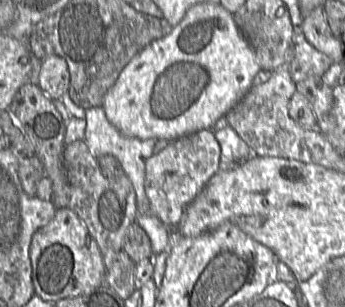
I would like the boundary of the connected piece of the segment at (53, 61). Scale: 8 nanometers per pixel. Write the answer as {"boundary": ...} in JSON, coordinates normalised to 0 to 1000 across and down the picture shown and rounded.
{"boundary":[[[142,179],[122,195],[110,283],[148,322],[177,326],[197,300],[203,241],[191,199],[165,182]]]}

